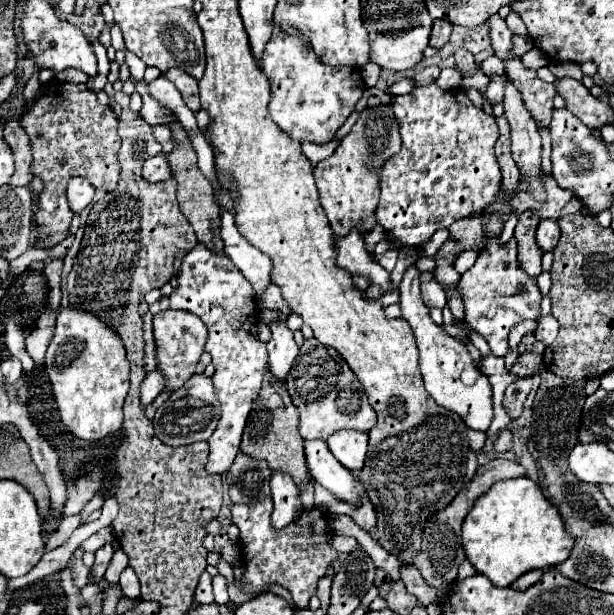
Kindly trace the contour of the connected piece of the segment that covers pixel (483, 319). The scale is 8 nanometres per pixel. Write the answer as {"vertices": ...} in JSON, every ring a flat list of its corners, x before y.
{"vertices":[[490,239,488,247,478,255,474,267,460,277,460,293,466,307,466,323,488,341,494,355,508,353,508,333,514,323,526,317,540,317,542,295,536,281,520,269,514,239,506,245,498,245,498,239]]}

